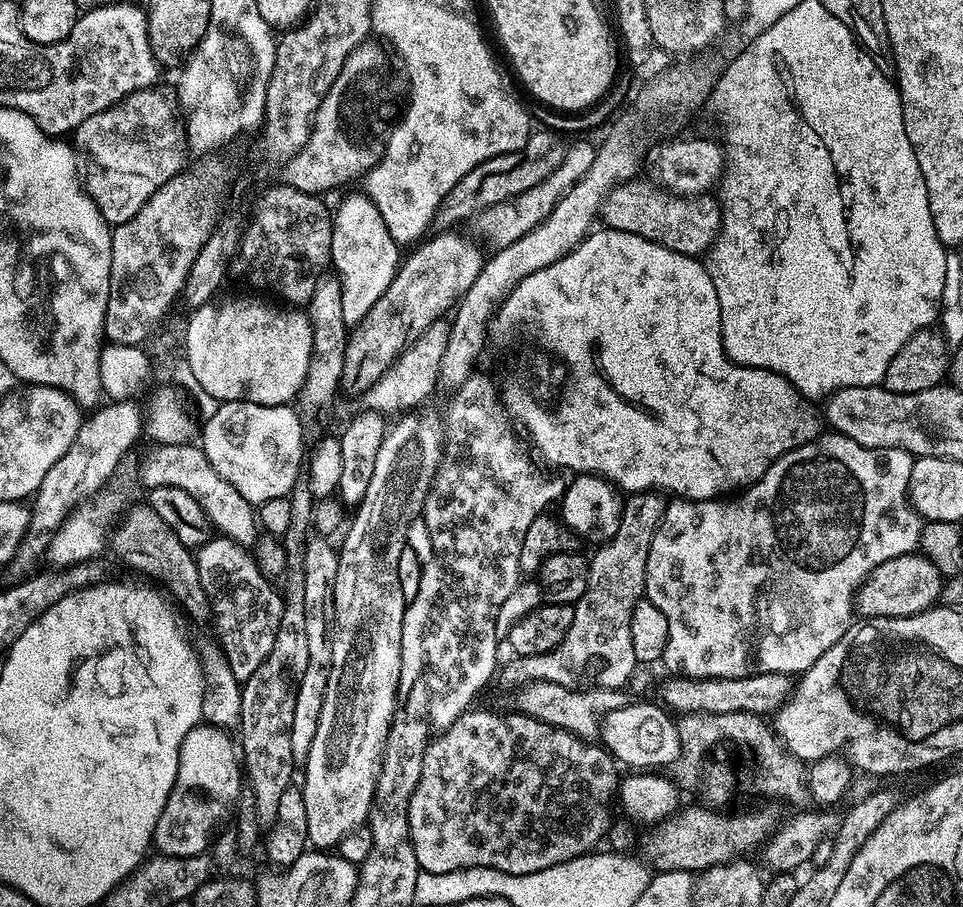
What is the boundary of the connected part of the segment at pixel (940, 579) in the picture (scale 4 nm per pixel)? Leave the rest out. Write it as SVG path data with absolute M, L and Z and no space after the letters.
M907 552L904 556L890 558L882 562L873 570L867 580L864 581L864 587L858 593L858 612L861 617L870 616L913 616L919 612L926 612L933 607L940 599L940 591L944 589L945 577L941 576L938 566L930 562L922 554L916 552Z

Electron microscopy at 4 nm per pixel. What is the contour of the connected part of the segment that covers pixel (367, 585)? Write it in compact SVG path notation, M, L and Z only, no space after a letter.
M413 410L399 417L396 425L389 427L384 434L382 447L378 449L378 459L374 461L374 474L370 477L370 487L366 489L366 498L354 510L356 516L352 525L347 525L348 533L344 536L344 545L339 545L338 551L338 578L334 578L334 602L330 609L330 639L332 642L332 669L328 672L328 685L326 686L326 698L322 698L322 714L318 714L318 730L314 730L314 742L310 742L310 754L302 765L304 772L304 802L306 804L306 834L309 845L316 850L332 850L339 845L340 840L356 828L365 827L368 811L374 798L374 790L378 782L378 774L382 766L386 740L390 734L392 719L396 713L396 695L398 694L398 682L402 670L402 622L404 621L404 609L406 607L406 595L404 596L404 584L400 581L400 559L406 556L407 528L415 519L422 516L424 503L432 484L436 481L437 472L444 458L446 445L446 428L440 425L440 420L432 412L425 410Z

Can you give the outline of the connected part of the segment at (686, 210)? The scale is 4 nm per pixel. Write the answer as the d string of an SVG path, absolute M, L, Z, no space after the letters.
M617 183L616 191L608 196L602 209L602 220L607 227L638 234L638 238L646 238L687 256L700 258L712 248L722 229L722 208L711 200L711 195L678 196L636 183Z

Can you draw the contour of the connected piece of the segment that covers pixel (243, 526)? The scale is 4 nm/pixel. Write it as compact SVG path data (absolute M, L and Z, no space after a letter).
M190 442L166 444L159 445L155 450L157 451L156 460L148 466L145 483L147 489L158 486L177 486L198 502L215 531L244 547L250 548L255 545L260 537L260 525L255 507L214 470L199 445Z

